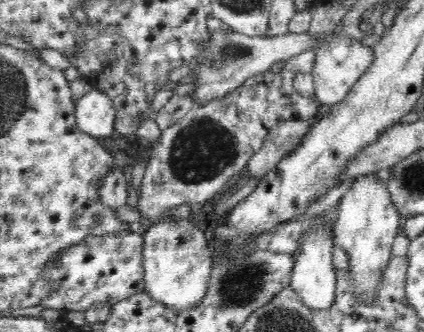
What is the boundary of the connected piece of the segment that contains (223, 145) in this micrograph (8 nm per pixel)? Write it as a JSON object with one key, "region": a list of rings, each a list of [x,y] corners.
{"region":[[[309,49],[285,61],[281,72],[262,72],[246,80],[223,100],[205,107],[193,106],[175,124],[165,129],[153,152],[139,188],[137,210],[147,223],[157,222],[176,206],[215,201],[227,180],[243,174],[248,160],[257,152],[271,128],[289,120],[315,120],[319,106],[316,96],[303,97],[294,89],[297,72],[311,73],[316,49]]]}

